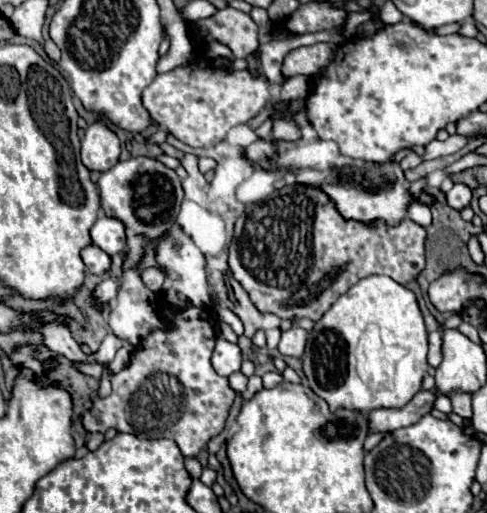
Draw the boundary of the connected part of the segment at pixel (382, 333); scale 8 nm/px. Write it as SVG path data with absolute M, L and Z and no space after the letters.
M370 275L360 279L348 289L314 325L308 333L306 353L304 353L304 375L310 389L322 397L332 411L344 407L352 411L372 411L376 407L400 409L404 407L416 391L422 389L422 379L428 371L428 341L422 313L412 291L392 281L388 275Z

